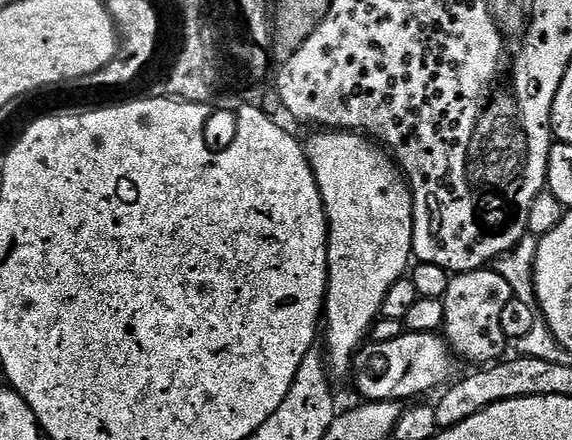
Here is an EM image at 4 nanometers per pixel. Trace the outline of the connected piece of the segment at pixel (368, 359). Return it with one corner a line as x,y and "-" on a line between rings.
404,331
403,336
393,342
364,343
354,360
355,384
364,401
404,402
414,396
423,396
434,388
442,389
451,376
453,353
439,332

